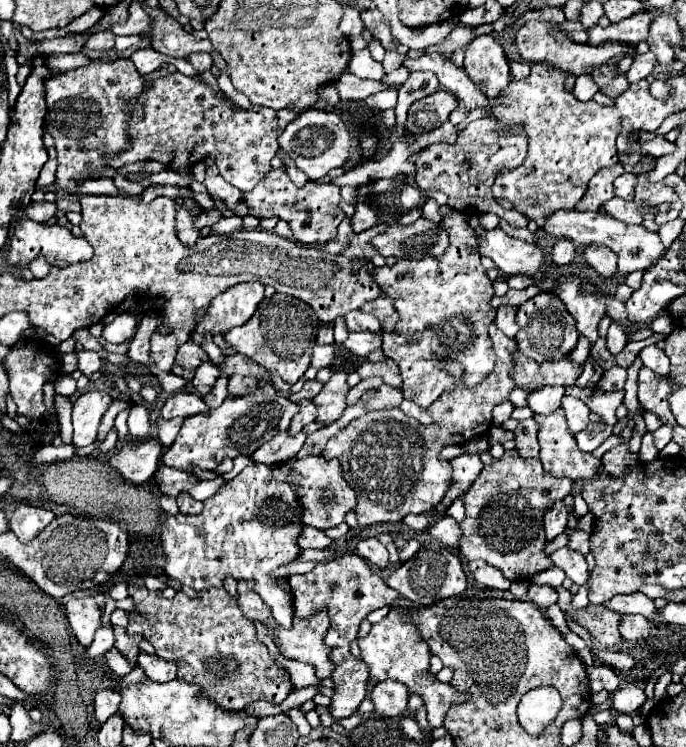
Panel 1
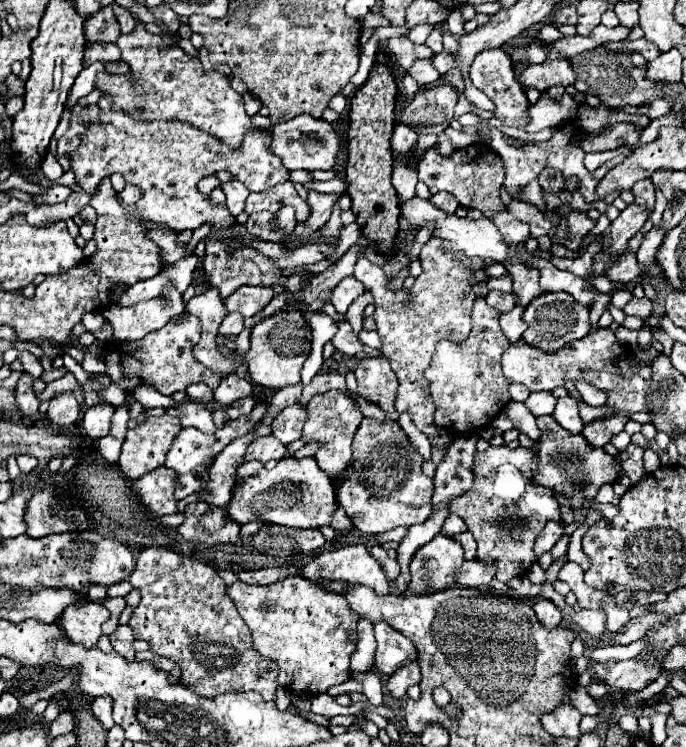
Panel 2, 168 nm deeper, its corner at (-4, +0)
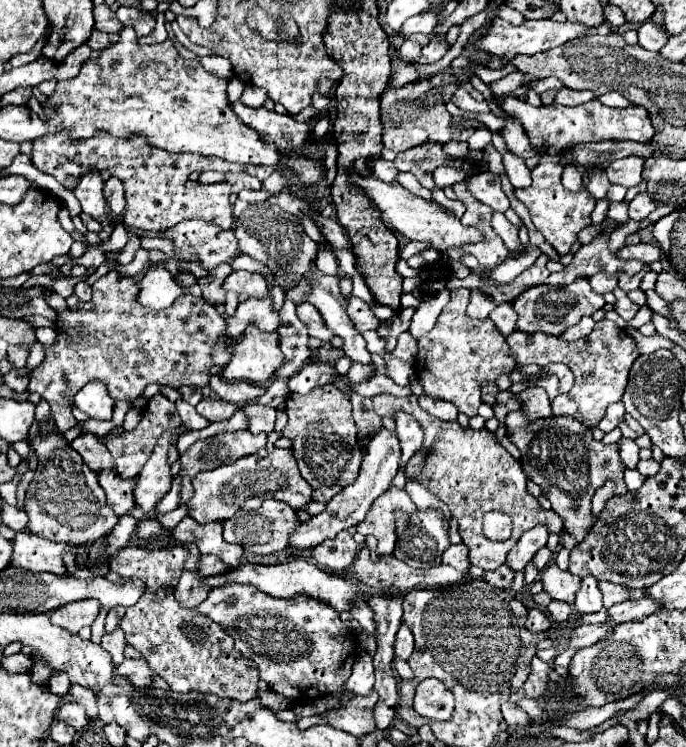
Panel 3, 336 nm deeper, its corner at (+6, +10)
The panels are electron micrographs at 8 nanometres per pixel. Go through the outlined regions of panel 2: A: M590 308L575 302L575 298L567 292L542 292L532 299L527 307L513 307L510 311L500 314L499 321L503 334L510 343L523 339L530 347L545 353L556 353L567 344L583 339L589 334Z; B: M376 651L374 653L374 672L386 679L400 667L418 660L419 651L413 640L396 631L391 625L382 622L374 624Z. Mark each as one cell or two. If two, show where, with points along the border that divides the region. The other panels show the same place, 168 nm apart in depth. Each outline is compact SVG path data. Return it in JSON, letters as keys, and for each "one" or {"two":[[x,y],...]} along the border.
{"A":{"two":[[524,308],[521,317],[527,326],[522,332],[522,337]]},"B":"one"}

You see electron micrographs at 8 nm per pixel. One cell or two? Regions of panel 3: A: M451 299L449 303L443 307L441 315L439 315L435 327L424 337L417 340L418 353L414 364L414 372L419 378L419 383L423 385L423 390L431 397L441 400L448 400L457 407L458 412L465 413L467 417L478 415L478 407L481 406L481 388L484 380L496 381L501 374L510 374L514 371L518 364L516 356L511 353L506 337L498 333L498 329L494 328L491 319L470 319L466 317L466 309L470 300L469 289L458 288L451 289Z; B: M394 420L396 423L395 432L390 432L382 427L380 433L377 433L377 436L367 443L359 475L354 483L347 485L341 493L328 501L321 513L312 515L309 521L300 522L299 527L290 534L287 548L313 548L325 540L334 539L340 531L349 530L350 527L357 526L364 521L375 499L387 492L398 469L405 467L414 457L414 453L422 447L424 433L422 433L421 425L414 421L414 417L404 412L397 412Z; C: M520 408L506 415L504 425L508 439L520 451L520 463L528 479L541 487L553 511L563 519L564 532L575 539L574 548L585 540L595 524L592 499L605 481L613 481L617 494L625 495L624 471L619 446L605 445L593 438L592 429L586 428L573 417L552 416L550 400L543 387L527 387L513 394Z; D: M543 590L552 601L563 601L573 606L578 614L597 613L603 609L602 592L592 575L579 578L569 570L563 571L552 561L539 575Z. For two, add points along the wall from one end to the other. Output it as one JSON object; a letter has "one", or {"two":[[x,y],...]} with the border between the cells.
{"A":"one","B":{"two":[[395,431],[400,448],[400,458],[398,460],[400,466]]},"C":{"two":[[518,409],[530,421],[551,416]]},"D":{"two":[[581,578],[580,586],[573,598],[573,605]]}}

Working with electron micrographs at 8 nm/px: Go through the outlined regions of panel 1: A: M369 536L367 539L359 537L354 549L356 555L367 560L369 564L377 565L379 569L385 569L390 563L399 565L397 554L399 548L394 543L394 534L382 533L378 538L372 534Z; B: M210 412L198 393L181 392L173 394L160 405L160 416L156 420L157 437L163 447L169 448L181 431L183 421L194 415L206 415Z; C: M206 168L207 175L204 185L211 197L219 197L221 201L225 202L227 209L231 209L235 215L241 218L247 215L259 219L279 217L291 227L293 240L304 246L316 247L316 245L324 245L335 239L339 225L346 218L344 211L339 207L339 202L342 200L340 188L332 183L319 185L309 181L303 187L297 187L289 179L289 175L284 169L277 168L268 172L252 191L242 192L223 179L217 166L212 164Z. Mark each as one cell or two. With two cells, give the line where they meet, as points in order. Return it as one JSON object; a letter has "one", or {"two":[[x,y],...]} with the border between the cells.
{"A":{"two":[[378,538],[386,549],[390,562]]},"B":{"two":[[160,414],[166,419],[176,416],[184,419]]},"C":"one"}

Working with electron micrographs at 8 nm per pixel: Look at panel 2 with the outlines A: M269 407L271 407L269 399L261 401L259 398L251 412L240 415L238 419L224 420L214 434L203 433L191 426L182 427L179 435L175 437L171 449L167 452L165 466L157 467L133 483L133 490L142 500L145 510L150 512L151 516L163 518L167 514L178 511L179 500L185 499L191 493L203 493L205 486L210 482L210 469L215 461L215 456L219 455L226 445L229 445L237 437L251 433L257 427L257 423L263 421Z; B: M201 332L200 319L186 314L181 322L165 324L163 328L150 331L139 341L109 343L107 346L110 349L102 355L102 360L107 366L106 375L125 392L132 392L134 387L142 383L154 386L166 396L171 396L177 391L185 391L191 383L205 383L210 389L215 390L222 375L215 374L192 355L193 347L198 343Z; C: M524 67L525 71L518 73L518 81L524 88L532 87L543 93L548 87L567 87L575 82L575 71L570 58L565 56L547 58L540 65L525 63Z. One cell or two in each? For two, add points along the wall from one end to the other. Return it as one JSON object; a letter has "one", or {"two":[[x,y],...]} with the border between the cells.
{"A":{"two":[[165,466],[170,468],[176,475],[177,484],[174,488],[174,496],[178,500]]},"B":"one","C":"one"}

